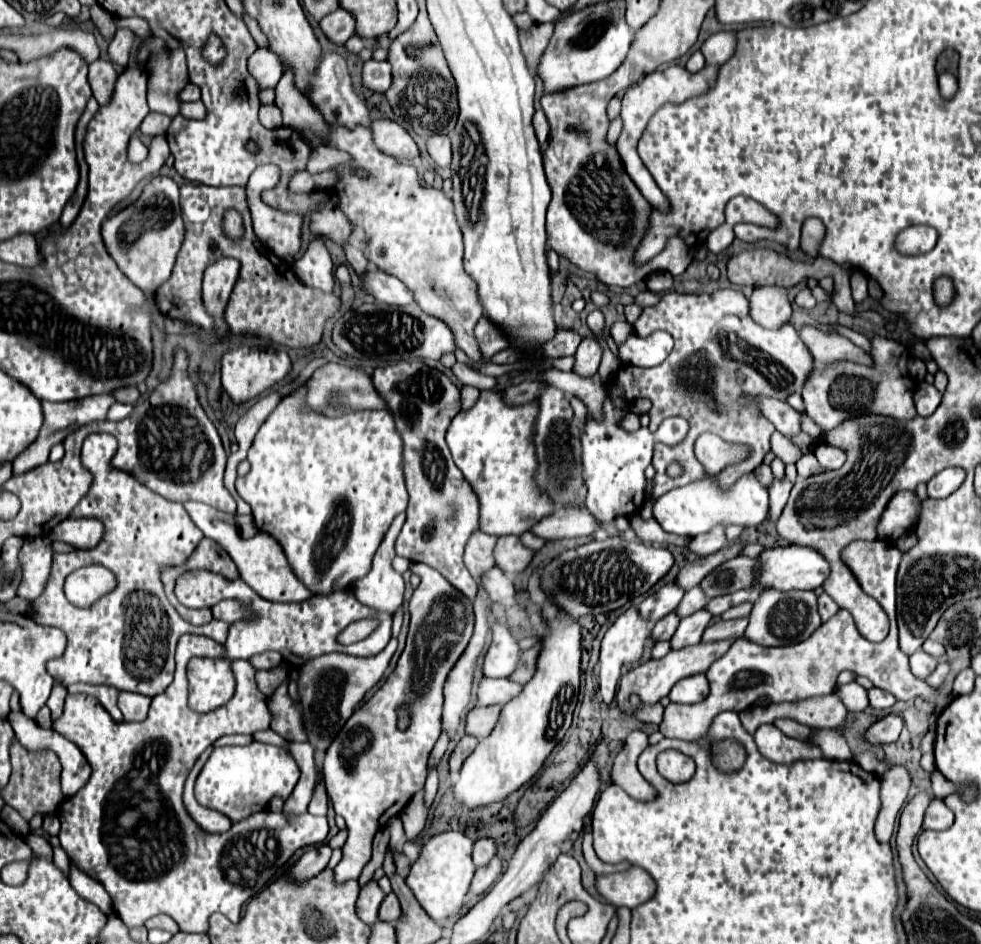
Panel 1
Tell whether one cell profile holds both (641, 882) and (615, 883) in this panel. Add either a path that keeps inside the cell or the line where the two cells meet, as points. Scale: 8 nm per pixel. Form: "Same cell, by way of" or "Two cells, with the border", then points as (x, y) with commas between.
Same cell, by way of (628, 880)

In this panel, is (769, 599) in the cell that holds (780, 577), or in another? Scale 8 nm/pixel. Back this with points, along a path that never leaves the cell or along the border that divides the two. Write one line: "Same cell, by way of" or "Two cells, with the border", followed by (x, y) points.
Two cells, with the border (757, 594), (763, 592), (765, 589), (776, 589), (778, 592), (789, 592), (794, 590), (813, 590)

